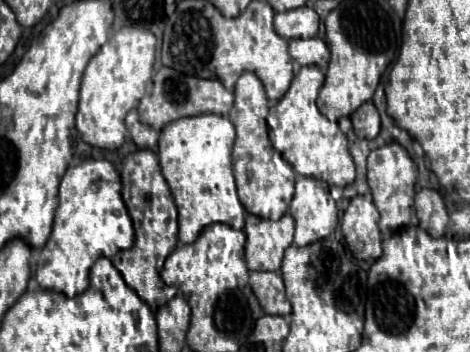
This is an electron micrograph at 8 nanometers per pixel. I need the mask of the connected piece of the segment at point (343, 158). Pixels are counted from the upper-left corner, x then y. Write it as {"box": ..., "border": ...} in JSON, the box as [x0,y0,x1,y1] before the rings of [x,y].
{"box":[268,66,356,186],"border":[[[304,66],[292,80],[288,92],[276,106],[268,112],[268,128],[270,128],[270,140],[272,146],[286,156],[286,160],[292,164],[292,168],[308,178],[322,180],[326,184],[334,186],[348,186],[354,182],[356,170],[354,160],[348,150],[348,138],[340,130],[338,120],[330,122],[324,114],[320,114],[316,106],[318,92],[324,84],[324,74],[318,70],[318,66]]]}

